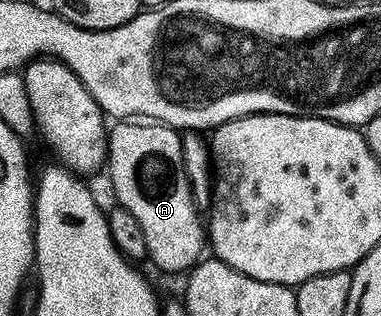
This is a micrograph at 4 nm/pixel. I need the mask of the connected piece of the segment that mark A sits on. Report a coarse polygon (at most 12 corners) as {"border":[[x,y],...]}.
{"border":[[154,121],[109,131],[118,206],[163,271],[200,262],[205,227],[181,135]]}

